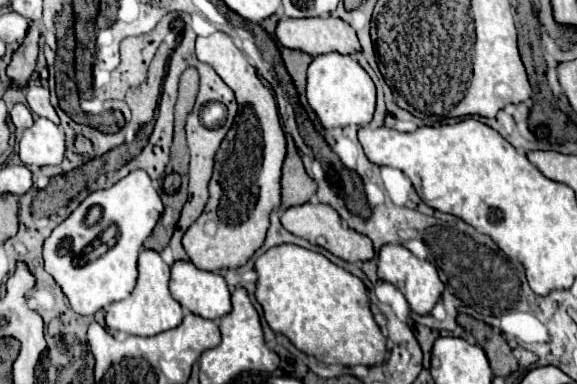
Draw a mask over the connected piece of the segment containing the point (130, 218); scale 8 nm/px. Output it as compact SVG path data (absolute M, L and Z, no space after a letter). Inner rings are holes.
M136 168L114 186L92 192L44 242L44 264L46 272L58 282L70 306L78 314L94 314L96 310L106 308L108 304L122 300L136 286L138 276L138 252L144 240L154 230L156 222L162 216L162 200L150 176ZM116 224L118 238L106 254L88 260L86 248L110 226Z

